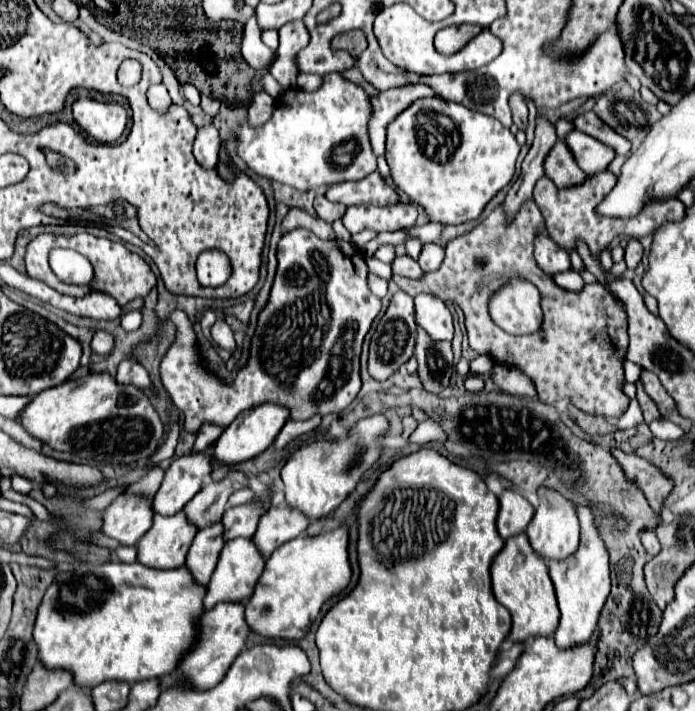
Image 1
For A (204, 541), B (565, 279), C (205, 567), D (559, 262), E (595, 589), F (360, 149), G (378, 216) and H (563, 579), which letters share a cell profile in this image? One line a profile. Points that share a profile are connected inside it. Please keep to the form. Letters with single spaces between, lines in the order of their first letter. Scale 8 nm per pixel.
A C
B
D
E H
F
G

